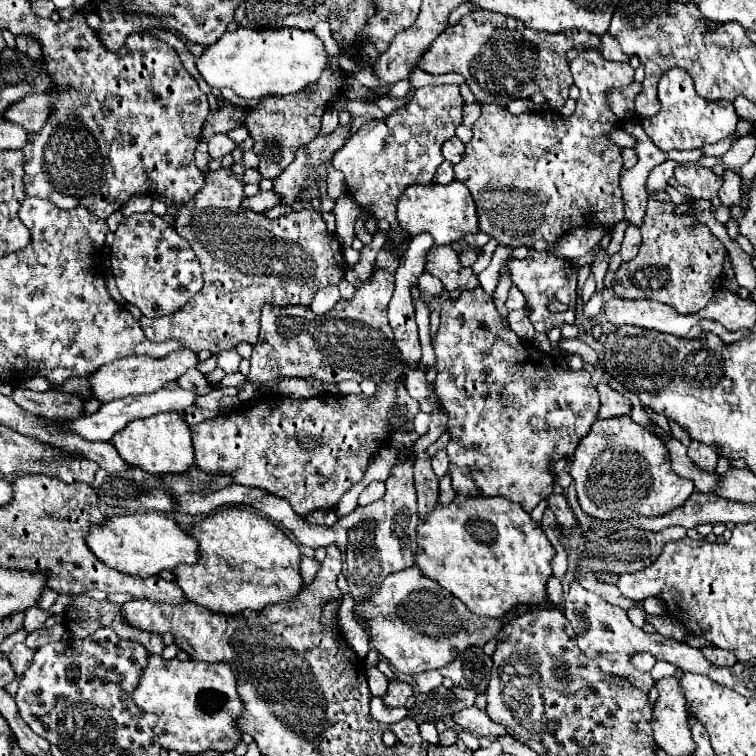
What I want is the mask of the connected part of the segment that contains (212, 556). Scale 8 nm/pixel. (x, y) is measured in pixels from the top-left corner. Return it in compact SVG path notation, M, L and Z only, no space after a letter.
M221 510L203 518L191 530L199 540L199 562L175 568L175 582L189 602L221 614L243 610L263 612L269 604L295 598L303 588L299 546L271 520L247 510Z

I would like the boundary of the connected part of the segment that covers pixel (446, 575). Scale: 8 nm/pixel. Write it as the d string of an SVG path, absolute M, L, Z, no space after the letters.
M455 496L453 504L437 504L427 520L417 526L419 552L415 564L431 580L439 582L445 590L457 596L473 614L487 618L507 618L517 606L537 608L547 602L547 580L551 578L551 560L555 548L543 534L543 528L517 504L503 496L493 498L467 498Z

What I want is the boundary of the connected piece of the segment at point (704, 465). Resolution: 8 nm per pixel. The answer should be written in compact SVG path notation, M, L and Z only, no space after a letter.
M691 442L687 456L689 456L691 462L695 462L695 466L699 466L701 470L715 470L717 458L719 458L719 448L707 446L707 444L701 444L701 442Z

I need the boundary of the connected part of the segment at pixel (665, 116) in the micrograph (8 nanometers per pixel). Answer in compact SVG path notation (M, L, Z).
M671 68L667 70L659 80L659 100L661 110L653 118L641 120L641 126L645 134L653 140L655 146L661 150L693 150L701 148L703 144L715 144L735 132L739 116L735 114L735 108L731 102L723 100L705 100L701 98L693 88L693 78L683 68Z

